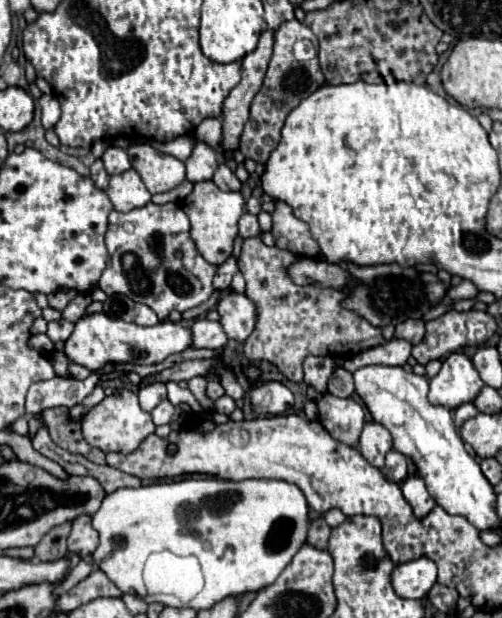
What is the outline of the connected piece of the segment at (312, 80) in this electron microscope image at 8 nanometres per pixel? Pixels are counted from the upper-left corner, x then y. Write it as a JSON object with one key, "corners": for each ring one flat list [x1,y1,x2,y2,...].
{"corners":[[296,18,282,24,280,30,274,32,274,42,276,42,276,54,272,54,272,60,268,64,268,72,264,78,264,86,262,90,254,96,252,108,250,108,250,120,244,126,244,134,240,140,240,152,246,158,252,158,256,162,266,162,270,158,270,152,278,146,280,142,280,130,282,124,286,120,286,116,290,114,292,108,296,108,300,104,300,100,304,100,306,96,310,96,318,86,324,84,324,76,320,72,318,60,308,60,308,62,298,62,292,56,292,46,296,40,316,40,316,36,312,34,312,30,298,22]]}

